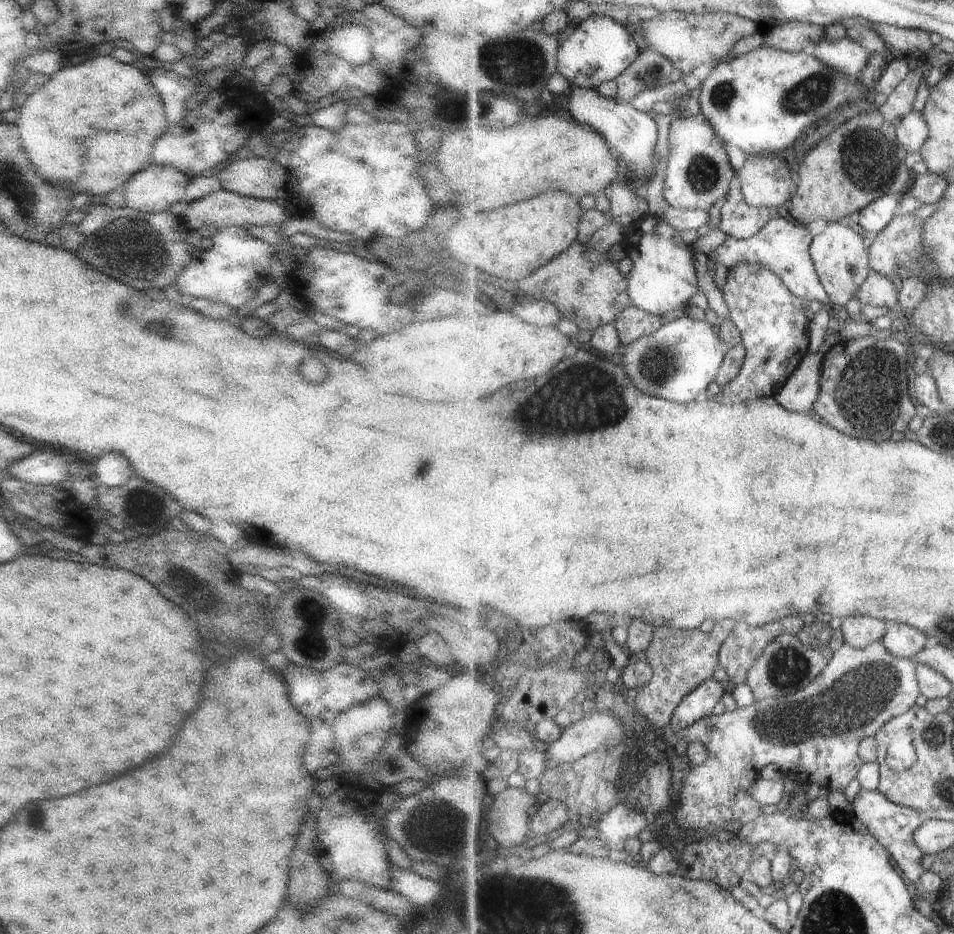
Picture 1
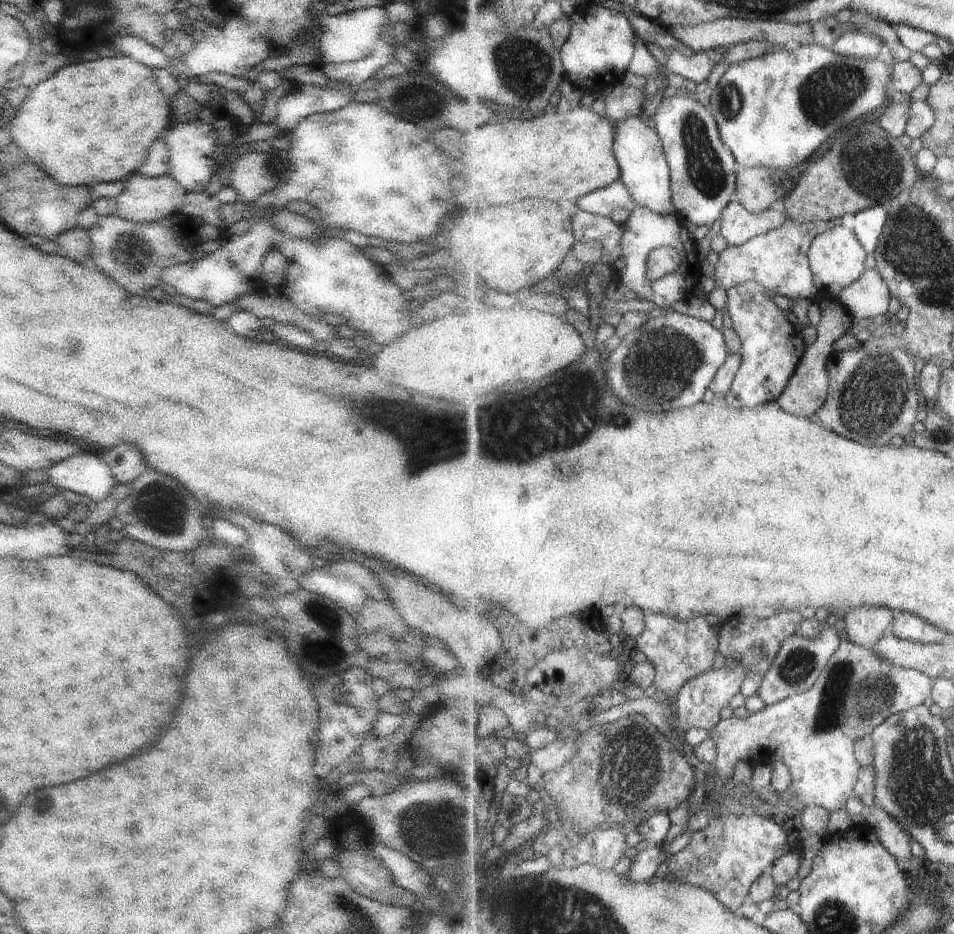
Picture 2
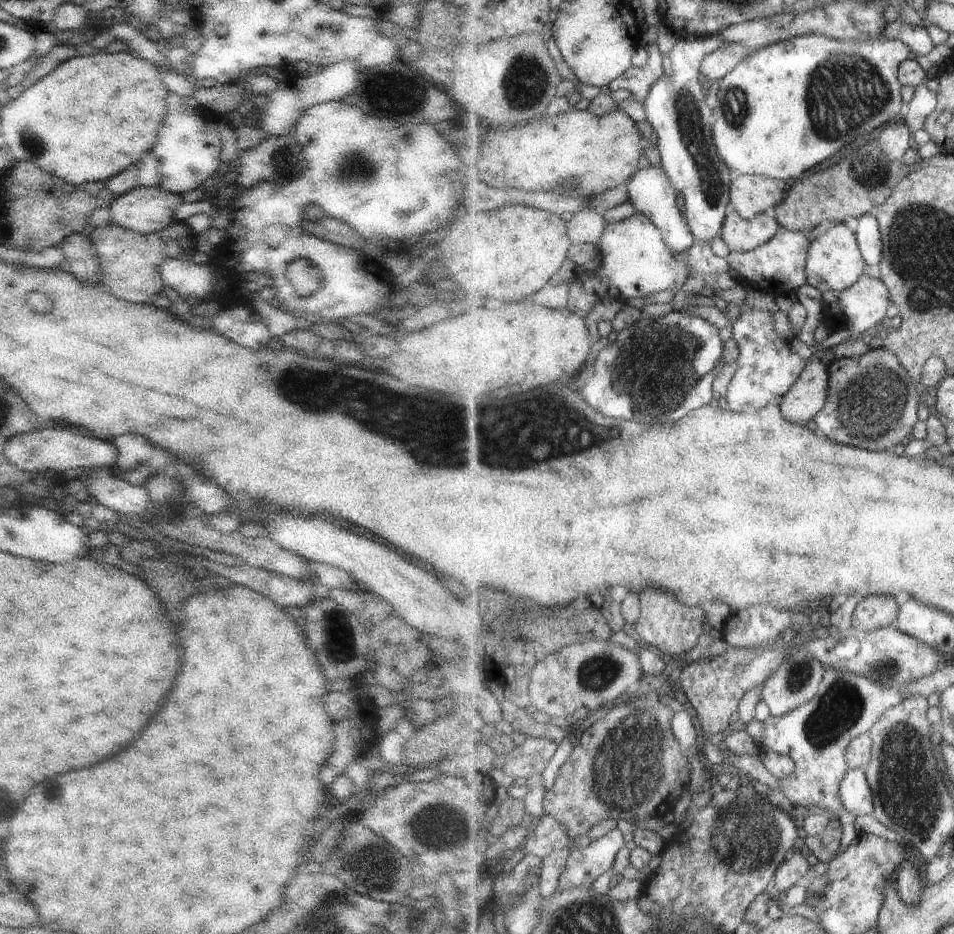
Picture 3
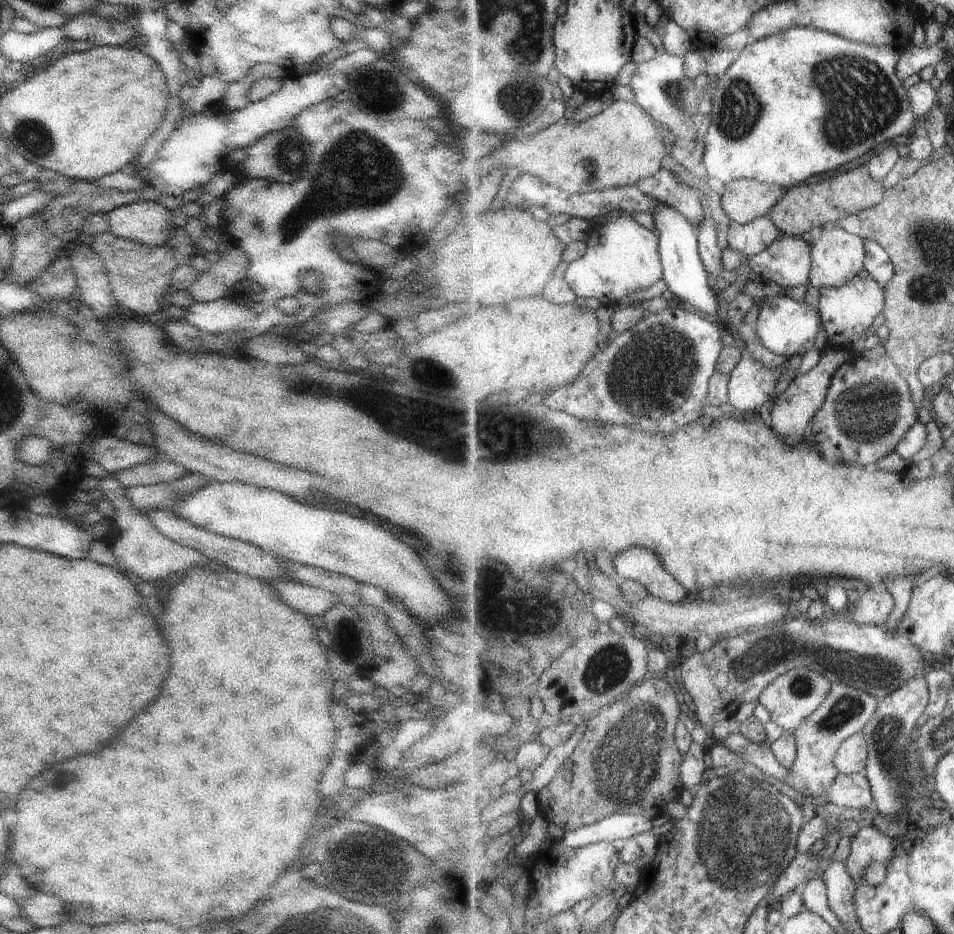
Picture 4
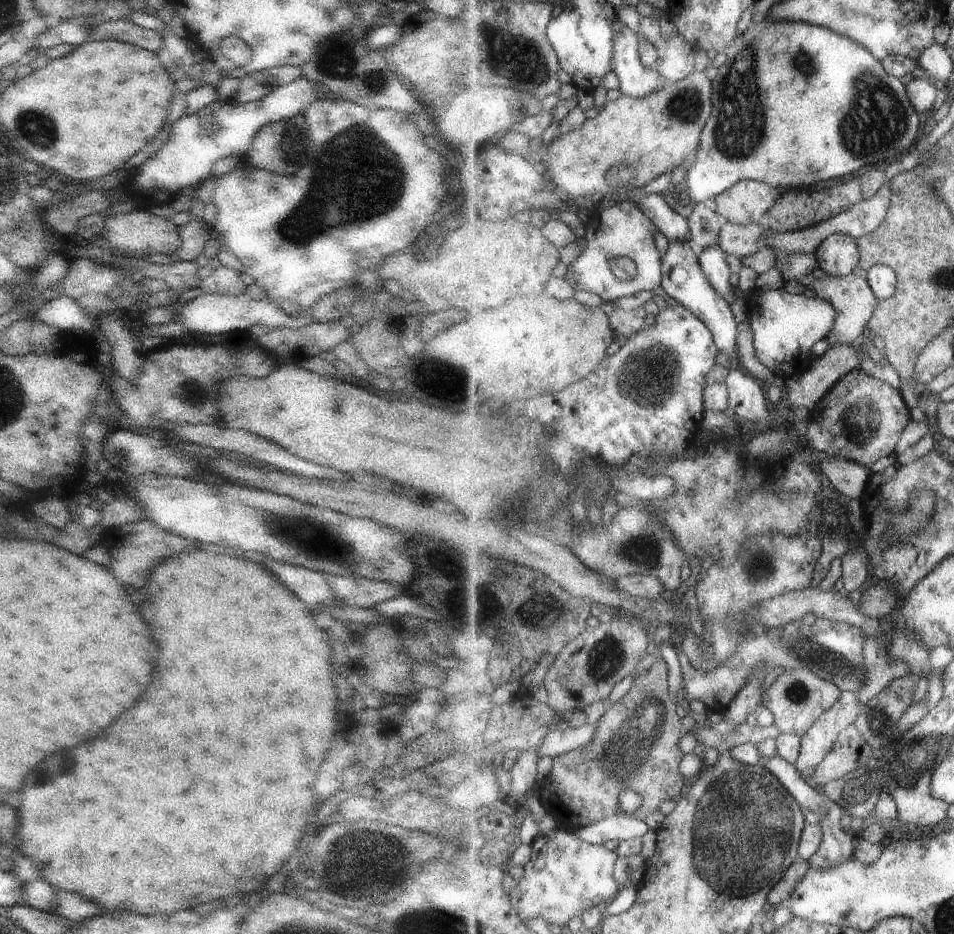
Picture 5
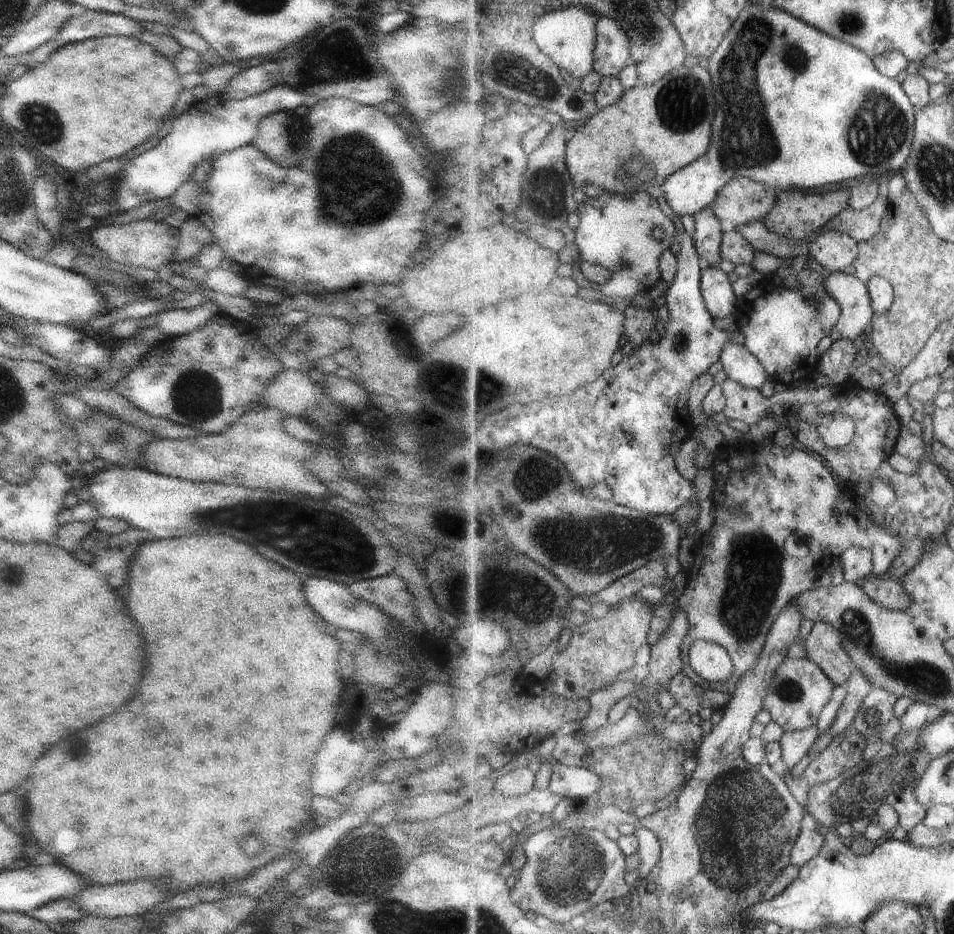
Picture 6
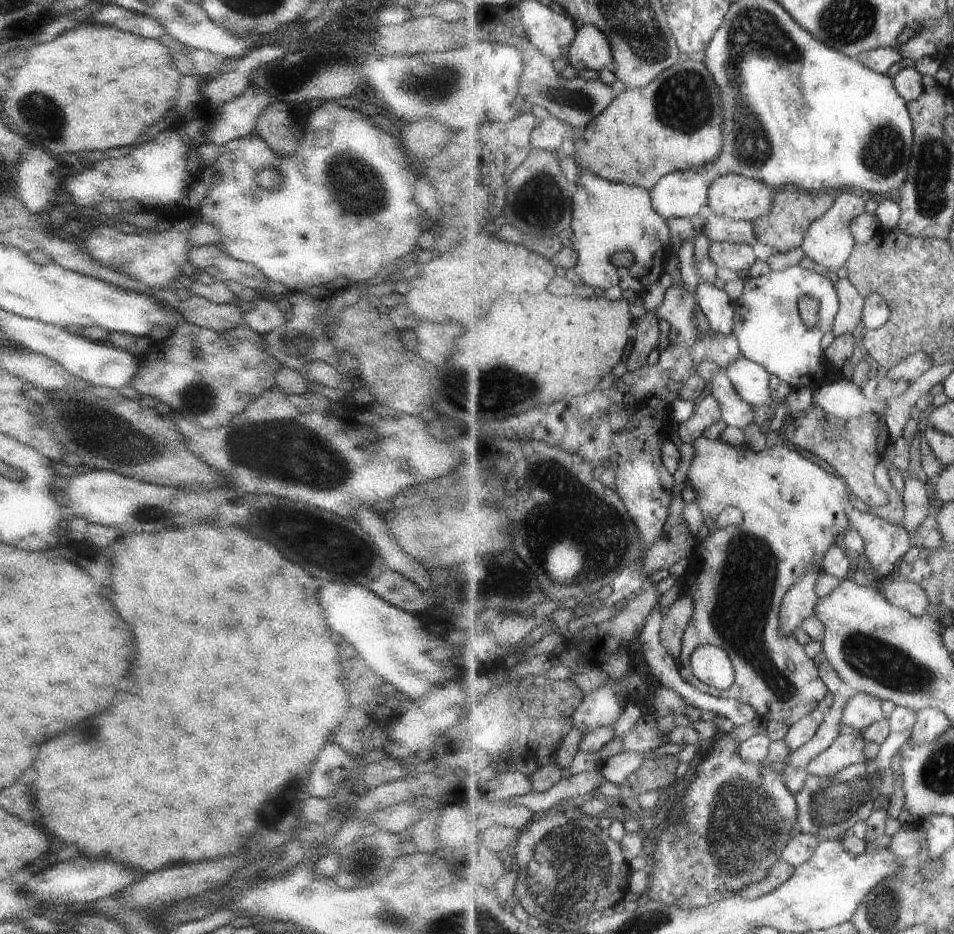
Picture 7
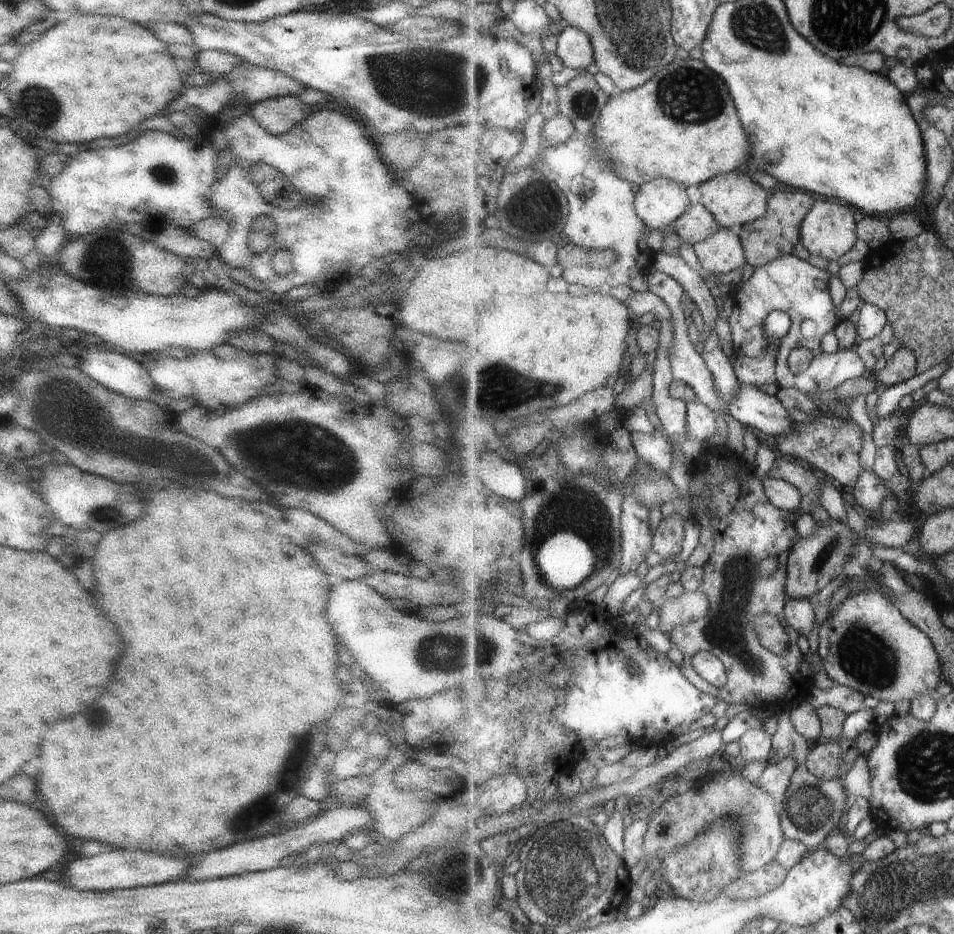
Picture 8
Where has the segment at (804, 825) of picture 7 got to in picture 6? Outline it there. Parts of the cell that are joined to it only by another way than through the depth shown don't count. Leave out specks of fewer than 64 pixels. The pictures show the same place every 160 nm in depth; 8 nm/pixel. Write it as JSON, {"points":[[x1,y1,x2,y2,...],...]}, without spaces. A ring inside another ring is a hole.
{"points":[[922,728,901,731,893,740,883,742,873,758,861,761,829,783,813,785,807,794,806,808,817,820,818,827,825,831,835,828,839,836,849,840,854,835,850,822,870,816,882,804,891,804,897,809,899,818,905,820,905,824,899,823,898,826,905,831,913,830,923,823,928,806,917,800,916,786,935,757,920,748]]}

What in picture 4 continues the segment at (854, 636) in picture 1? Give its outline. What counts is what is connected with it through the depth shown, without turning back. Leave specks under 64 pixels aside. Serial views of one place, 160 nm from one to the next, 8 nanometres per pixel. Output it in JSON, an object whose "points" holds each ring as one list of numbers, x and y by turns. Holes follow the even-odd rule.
{"points":[[871,587,850,608,851,620,857,624,885,625,894,611,896,602,887,588]]}

